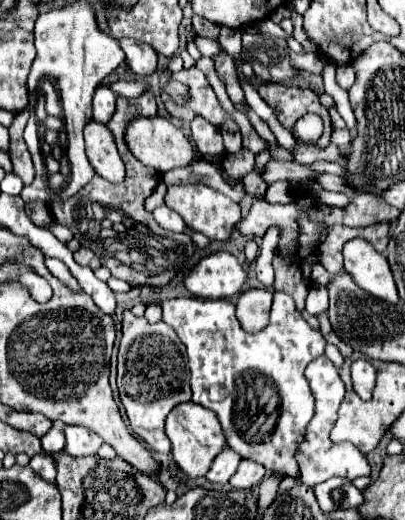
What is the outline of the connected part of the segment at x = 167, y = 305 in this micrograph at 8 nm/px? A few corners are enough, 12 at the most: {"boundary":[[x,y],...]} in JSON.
{"boundary":[[285,293],[245,332],[227,299],[177,297],[193,403],[227,445],[299,483],[325,339]]}

